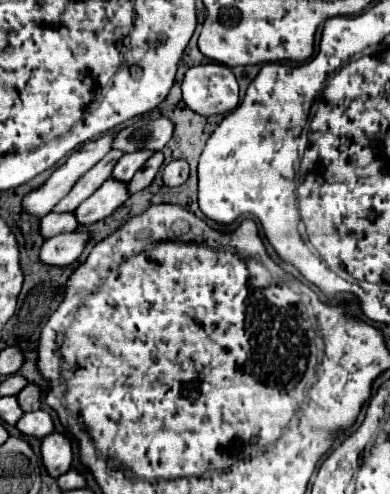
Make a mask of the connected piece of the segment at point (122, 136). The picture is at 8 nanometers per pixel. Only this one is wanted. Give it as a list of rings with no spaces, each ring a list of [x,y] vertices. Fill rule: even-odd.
[[[165,117],[137,119],[117,133],[113,149],[121,149],[125,153],[133,153],[141,149],[161,151],[165,143],[171,139],[171,135],[173,135],[171,119]]]

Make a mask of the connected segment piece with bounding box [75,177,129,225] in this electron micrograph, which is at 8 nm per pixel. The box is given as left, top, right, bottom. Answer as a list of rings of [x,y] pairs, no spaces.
[[[107,179],[101,185],[101,193],[93,193],[87,201],[83,201],[75,209],[75,217],[81,225],[91,225],[95,221],[101,221],[109,217],[119,205],[123,205],[129,199],[129,189],[127,183],[119,179]]]

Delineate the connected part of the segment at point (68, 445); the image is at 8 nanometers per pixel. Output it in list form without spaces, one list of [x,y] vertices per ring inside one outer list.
[[[51,433],[41,443],[43,465],[47,467],[51,477],[61,477],[69,471],[73,463],[73,443],[65,433]]]

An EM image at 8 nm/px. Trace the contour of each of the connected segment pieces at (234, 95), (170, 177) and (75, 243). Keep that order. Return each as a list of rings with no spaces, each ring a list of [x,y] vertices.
[[[203,63],[185,73],[183,99],[199,115],[229,113],[239,103],[239,85],[229,67]]]
[[[171,161],[163,169],[163,181],[167,187],[183,185],[189,177],[189,165],[185,161]]]
[[[89,231],[61,233],[47,239],[41,247],[41,261],[47,265],[71,265],[79,259],[93,235]]]

